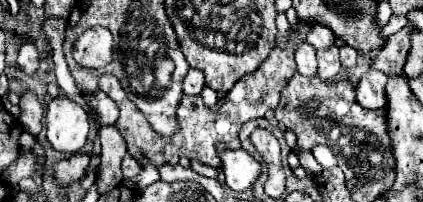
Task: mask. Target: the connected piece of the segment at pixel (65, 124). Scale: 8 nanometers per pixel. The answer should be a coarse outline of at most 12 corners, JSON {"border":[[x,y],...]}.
{"border":[[60,94],[50,100],[46,134],[60,152],[80,152],[90,116]]}

